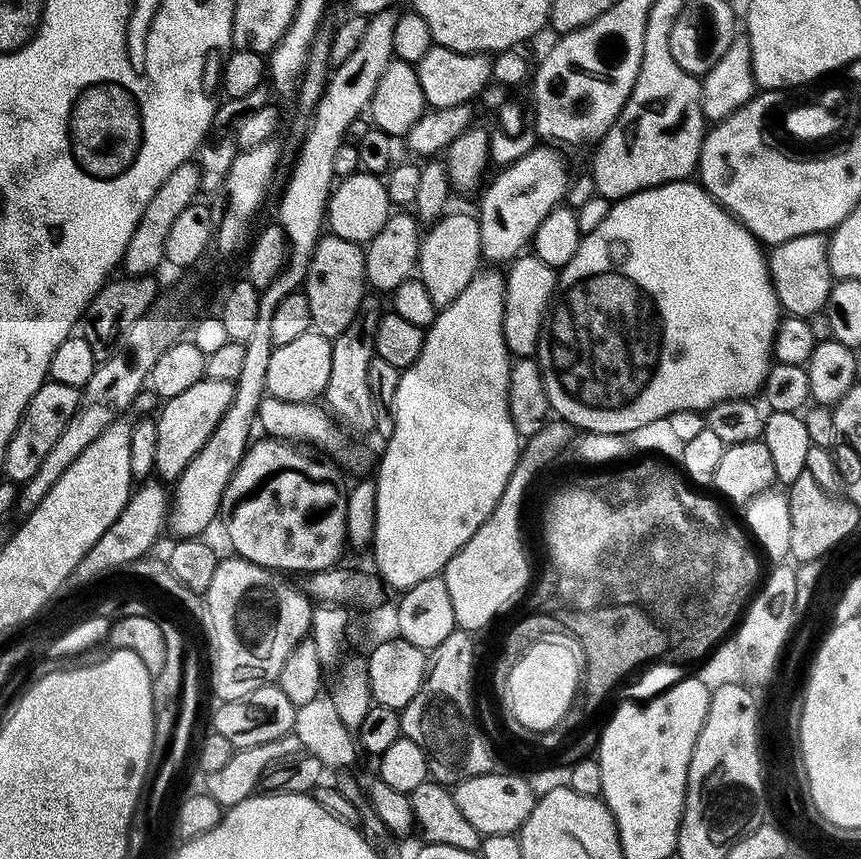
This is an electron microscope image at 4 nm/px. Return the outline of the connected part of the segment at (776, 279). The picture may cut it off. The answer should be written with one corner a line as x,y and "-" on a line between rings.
819,232
802,234
775,245
767,253
768,273
780,300
781,309
790,316
811,318
825,311
834,277
828,261
828,241

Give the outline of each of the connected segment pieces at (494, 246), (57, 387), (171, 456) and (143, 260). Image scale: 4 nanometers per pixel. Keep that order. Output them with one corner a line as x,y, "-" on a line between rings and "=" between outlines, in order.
534,146
525,156
499,169
480,200
480,254
489,265
507,265
531,245
534,234
570,192
568,164
556,146
=
51,380
45,381
45,384
35,392
34,398
29,402
8,444
7,454
2,460
2,464
9,471
7,476
9,481
23,482
30,479
32,474
38,470
47,451
64,433
65,426
69,424
74,410
80,405
80,394
79,388
54,383
=
207,378
194,382
190,390
185,390
174,398
163,401
160,416
155,417
156,422
156,466
154,469
157,477
165,481
175,481
176,477
184,471
184,467
191,462
196,454
203,448
200,440
206,443
214,431
212,420
217,423
226,414
227,408
233,400
233,381
209,380
=
189,162
178,166
178,170
172,171
166,178
166,182
162,182
162,186
154,190
154,198
150,198
146,210
142,210
142,218
138,226
134,226
134,234
130,234
130,242
126,242
122,268
125,268
123,271
127,275
150,276
157,271
155,268
159,264
165,263
166,237
174,226
174,218
178,218
178,214
182,214
186,206
197,203
199,196
196,195
201,195
202,192
201,182
199,163

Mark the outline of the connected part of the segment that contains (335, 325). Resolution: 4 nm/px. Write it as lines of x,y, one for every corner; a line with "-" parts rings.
321,235
310,258
302,290
306,294
306,302
310,302
312,328
329,338
342,334
358,313
359,304
366,295
364,248
354,242
346,242
346,238

